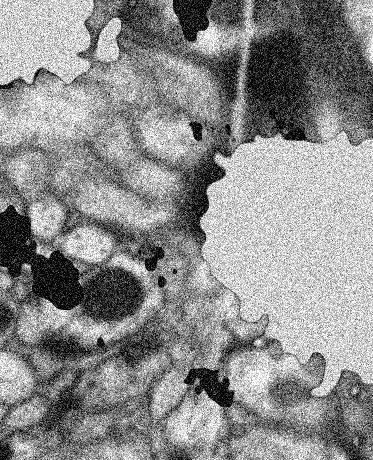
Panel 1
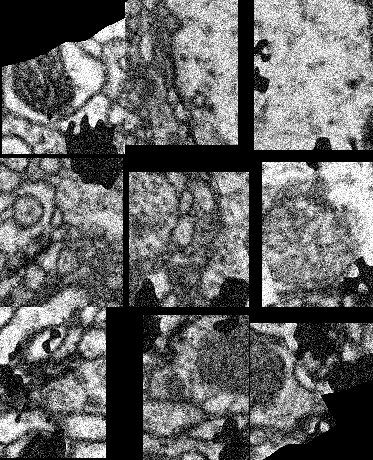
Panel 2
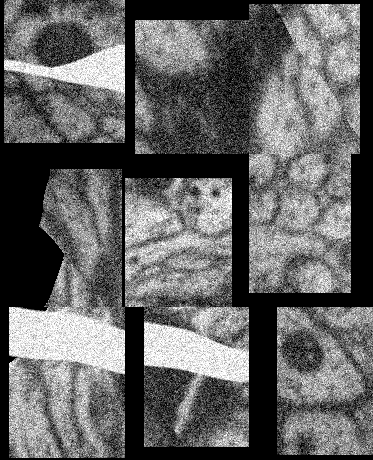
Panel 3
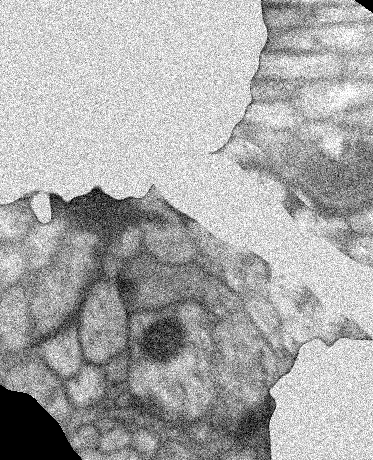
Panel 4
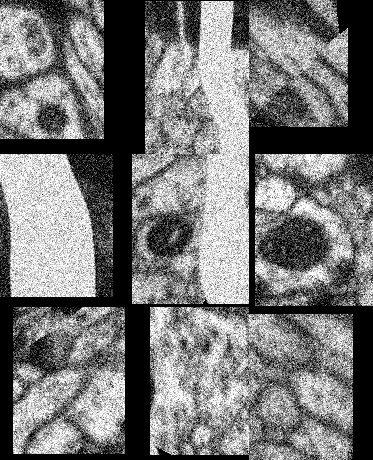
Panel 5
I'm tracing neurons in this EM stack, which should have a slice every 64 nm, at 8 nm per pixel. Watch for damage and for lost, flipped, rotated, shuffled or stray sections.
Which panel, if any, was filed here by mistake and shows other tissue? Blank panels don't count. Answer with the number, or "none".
2

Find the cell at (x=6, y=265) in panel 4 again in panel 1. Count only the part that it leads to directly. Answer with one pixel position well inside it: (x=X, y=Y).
(x=115, y=146)

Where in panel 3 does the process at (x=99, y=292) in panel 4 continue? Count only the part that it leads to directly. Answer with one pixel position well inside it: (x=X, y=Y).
(x=68, y=118)

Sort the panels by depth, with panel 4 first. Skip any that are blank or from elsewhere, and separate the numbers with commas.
4, 1, 5, 3

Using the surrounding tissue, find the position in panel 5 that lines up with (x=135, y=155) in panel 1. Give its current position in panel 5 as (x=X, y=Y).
(x=289, y=408)

